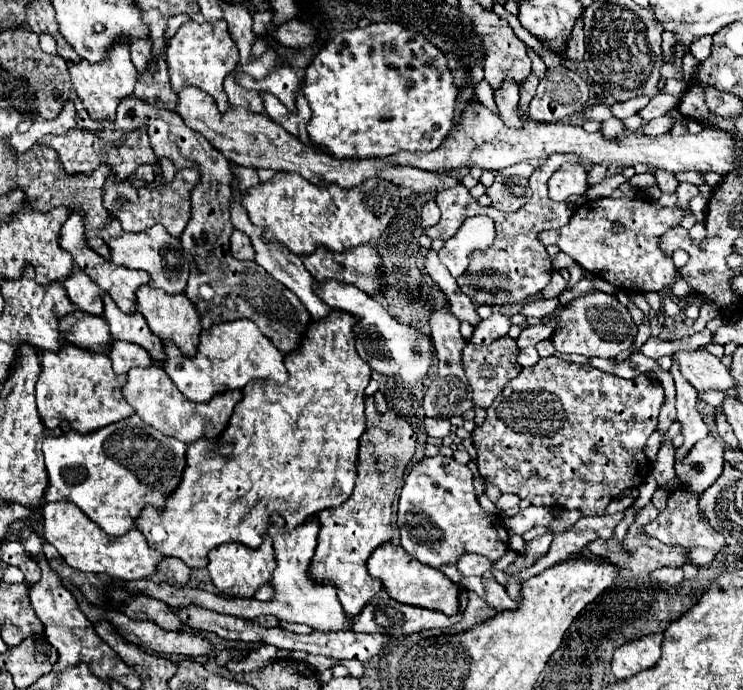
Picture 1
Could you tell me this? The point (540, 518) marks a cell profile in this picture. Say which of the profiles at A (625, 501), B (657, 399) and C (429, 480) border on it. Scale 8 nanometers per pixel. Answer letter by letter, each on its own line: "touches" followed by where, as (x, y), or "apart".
A: apart
B: touches (544, 505)
C: touches (506, 527)

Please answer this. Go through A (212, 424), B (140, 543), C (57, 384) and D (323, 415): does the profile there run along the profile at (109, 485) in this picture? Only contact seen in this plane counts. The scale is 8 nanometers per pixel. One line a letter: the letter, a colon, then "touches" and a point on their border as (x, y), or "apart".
A: touches (159, 430)
B: touches (89, 517)
C: touches (101, 427)
D: touches (175, 486)

